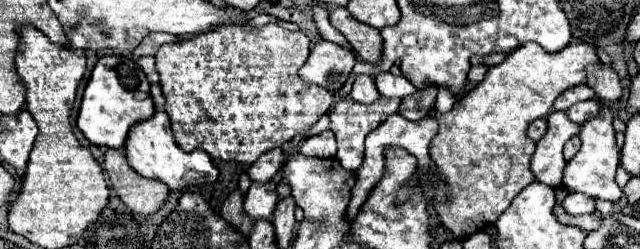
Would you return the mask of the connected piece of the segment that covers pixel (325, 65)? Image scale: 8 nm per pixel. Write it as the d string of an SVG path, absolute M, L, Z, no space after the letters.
M317 41L309 53L309 59L299 69L299 77L307 83L315 83L329 91L337 91L347 81L353 65L355 53L331 41Z

